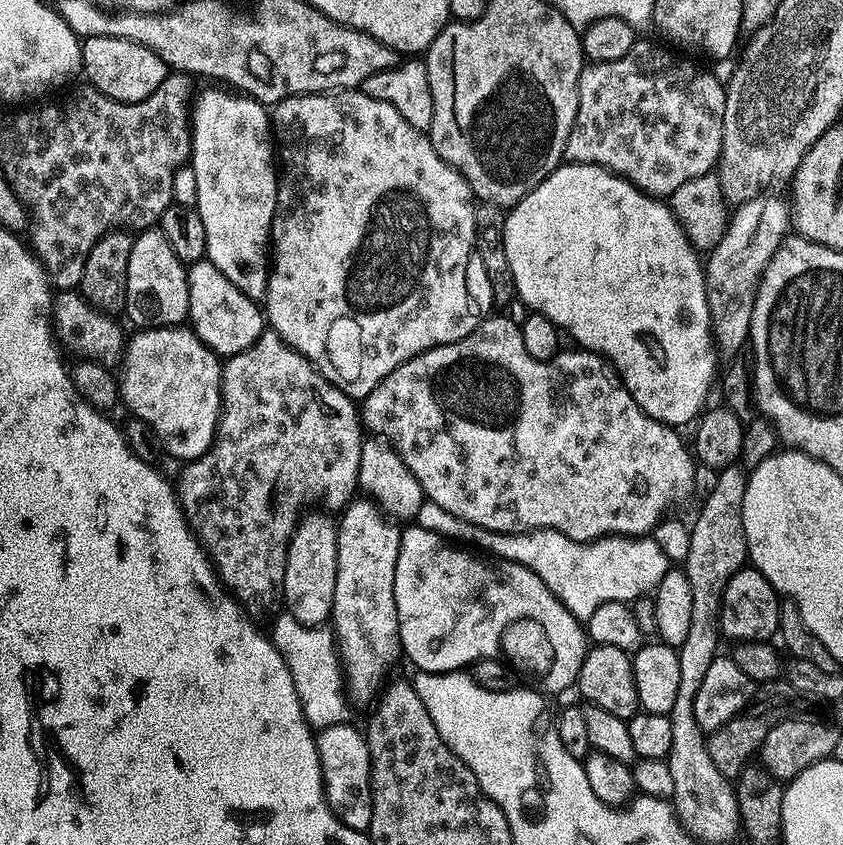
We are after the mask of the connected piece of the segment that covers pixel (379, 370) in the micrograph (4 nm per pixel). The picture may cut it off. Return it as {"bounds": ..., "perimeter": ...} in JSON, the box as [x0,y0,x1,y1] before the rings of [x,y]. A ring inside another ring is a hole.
{"bounds":[262,90,478,402],"perimeter":[[[337,90],[335,92],[318,92],[307,96],[288,96],[285,100],[278,101],[271,109],[270,123],[275,143],[278,145],[278,164],[280,169],[276,185],[276,209],[272,219],[272,235],[270,237],[270,271],[262,308],[266,313],[266,320],[270,325],[271,331],[277,332],[292,348],[297,348],[335,388],[342,390],[347,396],[360,402],[375,390],[378,382],[382,382],[395,368],[402,366],[410,358],[414,358],[431,348],[458,342],[462,338],[466,338],[466,334],[470,334],[476,329],[478,315],[476,316],[475,310],[472,309],[472,296],[468,293],[468,259],[471,256],[473,259],[476,252],[476,223],[474,222],[476,204],[472,195],[472,187],[465,182],[462,174],[458,174],[458,170],[451,168],[442,159],[438,154],[438,150],[434,150],[432,141],[428,139],[421,129],[410,126],[410,122],[406,122],[406,118],[402,118],[402,114],[398,114],[398,110],[394,110],[394,106],[390,106],[390,102],[378,102],[378,98],[370,98],[363,90]]]}

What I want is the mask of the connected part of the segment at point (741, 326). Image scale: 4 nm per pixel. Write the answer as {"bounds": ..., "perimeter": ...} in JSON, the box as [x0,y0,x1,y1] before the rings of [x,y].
{"bounds":[706,194,790,353],"perimeter":[[[761,194],[739,205],[731,213],[722,242],[718,242],[718,246],[706,256],[706,298],[712,315],[714,340],[721,353],[736,352],[743,344],[745,347],[749,343],[760,280],[764,277],[766,266],[790,232],[789,201],[785,197],[783,200],[780,196],[772,195]]]}

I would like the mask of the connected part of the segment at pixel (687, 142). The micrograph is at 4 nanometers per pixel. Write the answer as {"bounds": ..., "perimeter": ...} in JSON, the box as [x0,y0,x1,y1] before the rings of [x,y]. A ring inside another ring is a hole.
{"bounds":[565,38,725,197],"perimeter":[[[644,38],[637,39],[636,44],[614,62],[586,66],[580,72],[578,114],[566,142],[565,157],[573,164],[599,164],[649,196],[671,197],[682,182],[713,171],[720,163],[725,85],[719,75],[709,72],[703,72],[688,60],[679,60],[674,53]]]}

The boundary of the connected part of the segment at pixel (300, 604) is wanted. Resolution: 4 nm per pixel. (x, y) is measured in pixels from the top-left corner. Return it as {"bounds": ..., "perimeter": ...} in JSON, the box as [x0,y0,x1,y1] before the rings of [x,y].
{"bounds":[282,511,338,626],"perimeter":[[[323,511],[301,515],[292,530],[286,554],[282,604],[299,624],[320,626],[331,617],[334,602],[334,582],[338,570],[338,546],[336,545],[337,521]]]}

